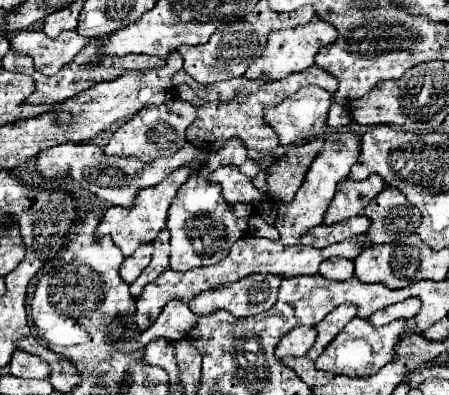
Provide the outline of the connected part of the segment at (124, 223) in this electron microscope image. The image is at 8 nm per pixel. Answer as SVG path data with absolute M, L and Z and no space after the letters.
M193 161L189 165L183 165L181 169L173 171L169 177L165 177L159 185L155 187L149 187L149 189L141 189L137 199L135 199L135 205L133 209L125 209L125 207L109 207L105 213L103 213L103 219L101 223L97 225L95 229L95 237L111 237L113 243L123 251L125 257L133 255L135 249L139 249L141 245L145 243L151 243L159 233L161 229L165 229L165 223L167 223L167 211L169 211L169 205L177 193L177 189L187 181L189 177L189 171L193 167L197 167L199 161Z

